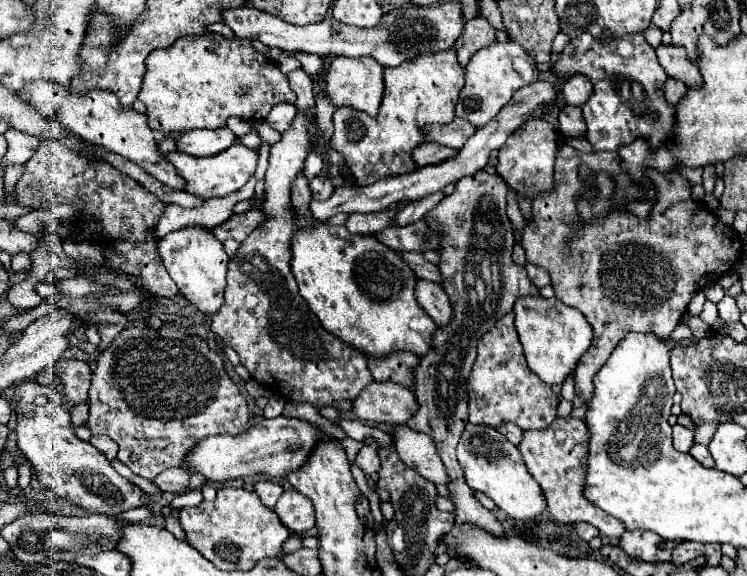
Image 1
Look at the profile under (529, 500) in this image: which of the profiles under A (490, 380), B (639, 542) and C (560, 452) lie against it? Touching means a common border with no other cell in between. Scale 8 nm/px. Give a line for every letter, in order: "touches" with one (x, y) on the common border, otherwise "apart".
A: touches (482, 424)
B: apart
C: touches (532, 477)

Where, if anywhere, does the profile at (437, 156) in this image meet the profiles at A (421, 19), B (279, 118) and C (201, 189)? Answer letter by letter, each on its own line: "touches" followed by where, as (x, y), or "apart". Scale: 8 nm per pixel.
A: apart
B: apart
C: apart

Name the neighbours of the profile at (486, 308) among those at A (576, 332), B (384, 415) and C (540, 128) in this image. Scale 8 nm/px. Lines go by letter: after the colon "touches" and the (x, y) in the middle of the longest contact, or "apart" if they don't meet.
A: touches (522, 296)
B: touches (417, 405)
C: touches (501, 177)

